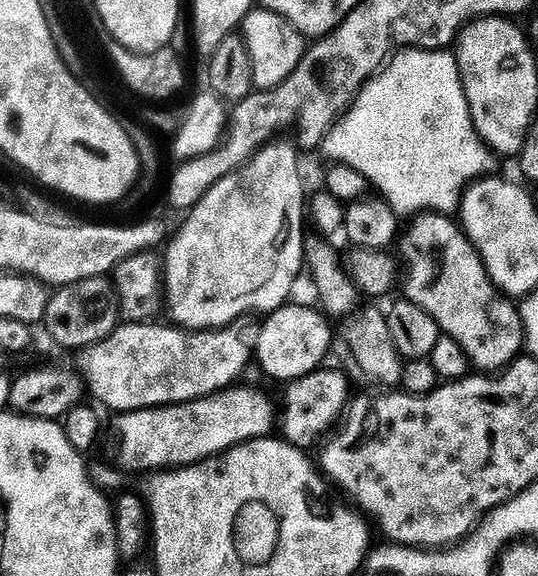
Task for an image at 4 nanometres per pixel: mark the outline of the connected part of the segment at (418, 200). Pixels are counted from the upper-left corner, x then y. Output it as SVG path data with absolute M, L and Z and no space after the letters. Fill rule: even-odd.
M405 49L397 52L385 64L384 68L371 81L365 84L364 88L360 90L359 95L356 96L355 101L352 102L352 105L345 110L335 127L328 132L322 146L322 153L329 157L327 159L329 162L345 165L346 167L354 167L354 171L358 171L368 180L369 186L388 202L388 205L397 215L404 215L404 213L419 215L427 212L439 213L441 215L455 214L459 210L460 198L464 196L464 190L473 181L479 181L481 177L491 174L493 172L492 161L494 162L492 150L484 144L484 140L476 133L476 128L470 115L468 100L462 87L460 72L456 66L455 56L448 51L429 51L427 49Z

